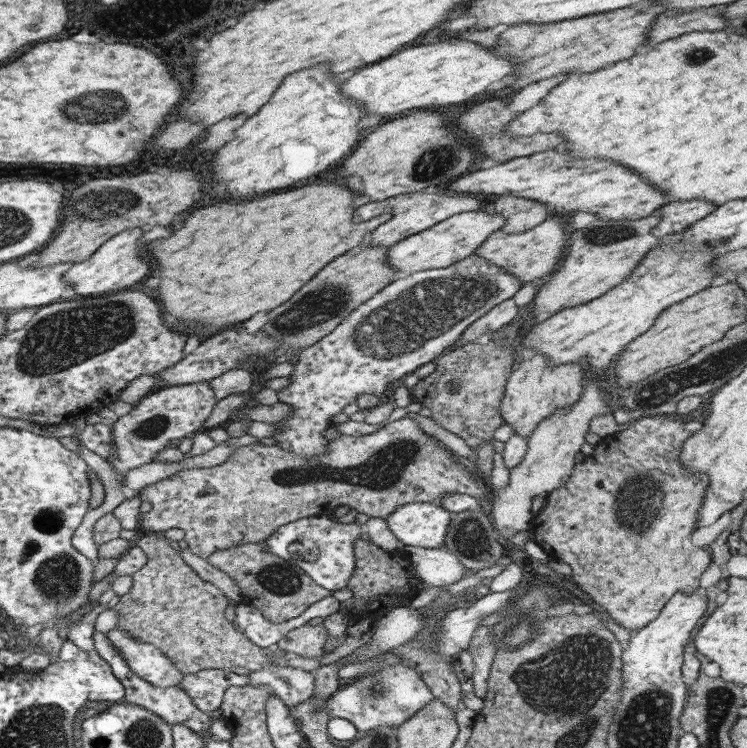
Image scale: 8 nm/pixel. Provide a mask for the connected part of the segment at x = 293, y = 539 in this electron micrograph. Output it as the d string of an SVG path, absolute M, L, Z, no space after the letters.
M327 515L308 516L278 527L262 543L269 552L296 563L316 584L333 592L347 587L355 567L353 542L360 539L360 534L364 534L364 527L357 522L342 524Z

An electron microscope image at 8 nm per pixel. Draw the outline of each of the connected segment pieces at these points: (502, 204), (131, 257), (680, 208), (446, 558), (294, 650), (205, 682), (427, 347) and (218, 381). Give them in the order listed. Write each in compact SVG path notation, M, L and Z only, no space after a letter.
M499 196L488 208L505 218L500 229L508 234L520 234L542 224L550 211L546 204L519 196Z
M132 228L122 231L110 240L106 240L101 248L90 256L90 259L74 263L74 266L64 274L64 281L70 283L72 294L79 296L104 296L111 292L118 292L124 288L130 288L132 284L140 282L144 276L148 276L148 258L144 256L142 246L138 246L138 240L143 236L143 228Z
M704 200L666 203L659 210L655 210L655 215L659 216L659 224L652 228L652 236L662 240L672 233L682 232L717 208L717 204L706 204Z
M404 546L417 575L425 583L424 588L446 588L458 582L466 574L467 568L446 547L422 548Z
M302 625L287 632L276 646L289 654L302 655L302 657L319 658L327 639L328 631L320 625Z
M210 668L184 675L177 687L190 697L198 710L210 714L211 711L221 708L224 693L230 687L248 684L248 675L238 675L231 670Z
M476 254L448 268L416 272L388 284L386 288L378 291L376 296L360 304L360 307L337 324L331 333L301 351L298 362L293 366L294 372L288 376L290 384L277 392L278 400L290 404L293 410L281 422L280 432L269 437L276 440L281 449L297 456L320 456L327 452L329 440L324 436L324 432L333 426L332 416L343 412L349 404L356 403L360 394L383 397L383 392L391 382L406 378L423 364L433 362L453 349L472 323L484 317L500 302L513 298L524 285L508 271Z
M250 369L232 370L224 372L224 375L218 376L218 378L212 378L212 380L208 381L208 385L212 387L214 398L219 401L226 398L226 396L230 396L230 394L257 391L254 375L255 372Z

